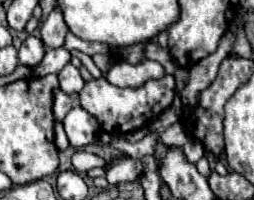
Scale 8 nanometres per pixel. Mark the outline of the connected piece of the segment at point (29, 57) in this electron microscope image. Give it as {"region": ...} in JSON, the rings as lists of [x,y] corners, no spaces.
{"region":[[[28,35],[28,37],[26,37],[26,41],[22,43],[20,51],[18,51],[20,65],[34,69],[34,67],[36,67],[36,65],[42,61],[44,53],[46,53],[46,47],[44,47],[44,43],[42,43],[38,37],[34,37],[34,35]]]}

